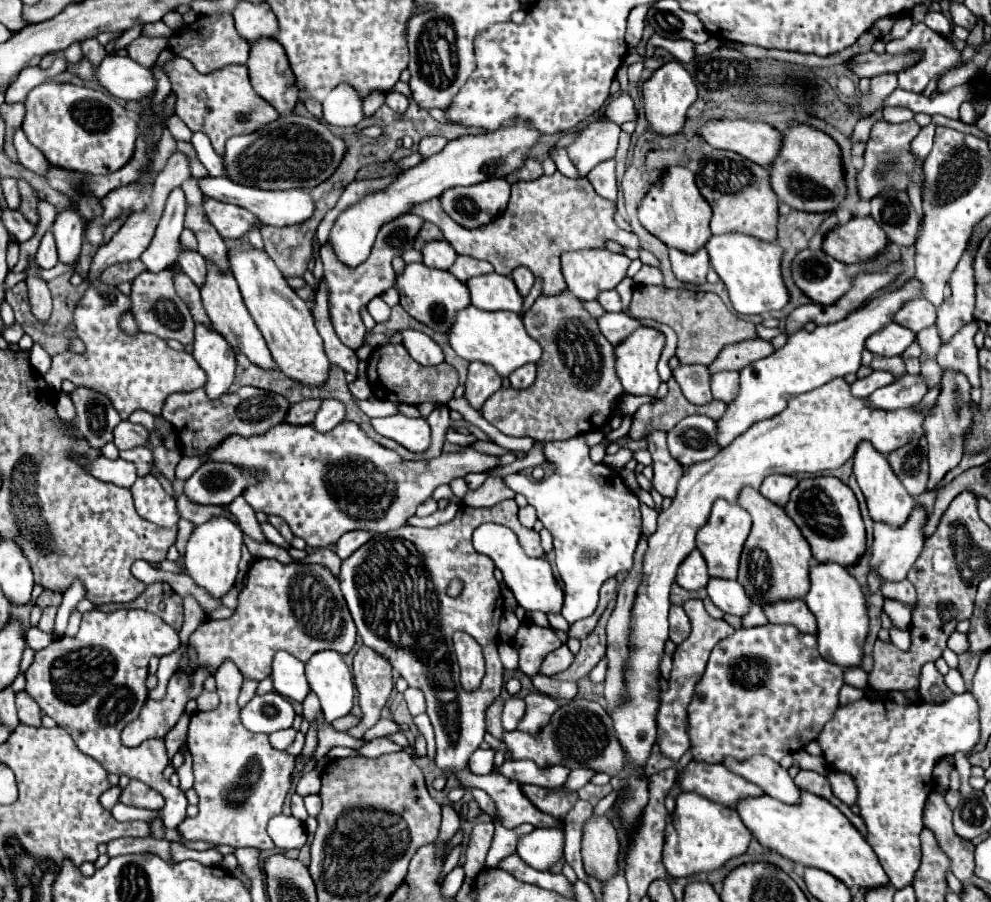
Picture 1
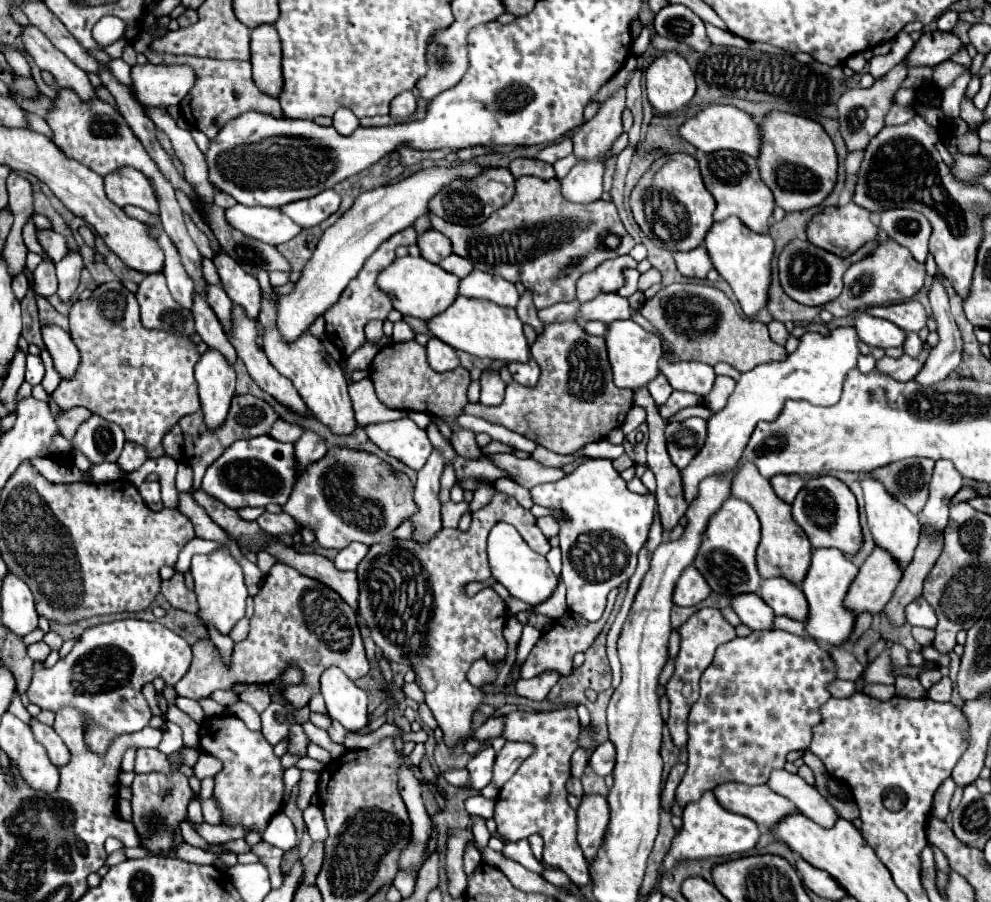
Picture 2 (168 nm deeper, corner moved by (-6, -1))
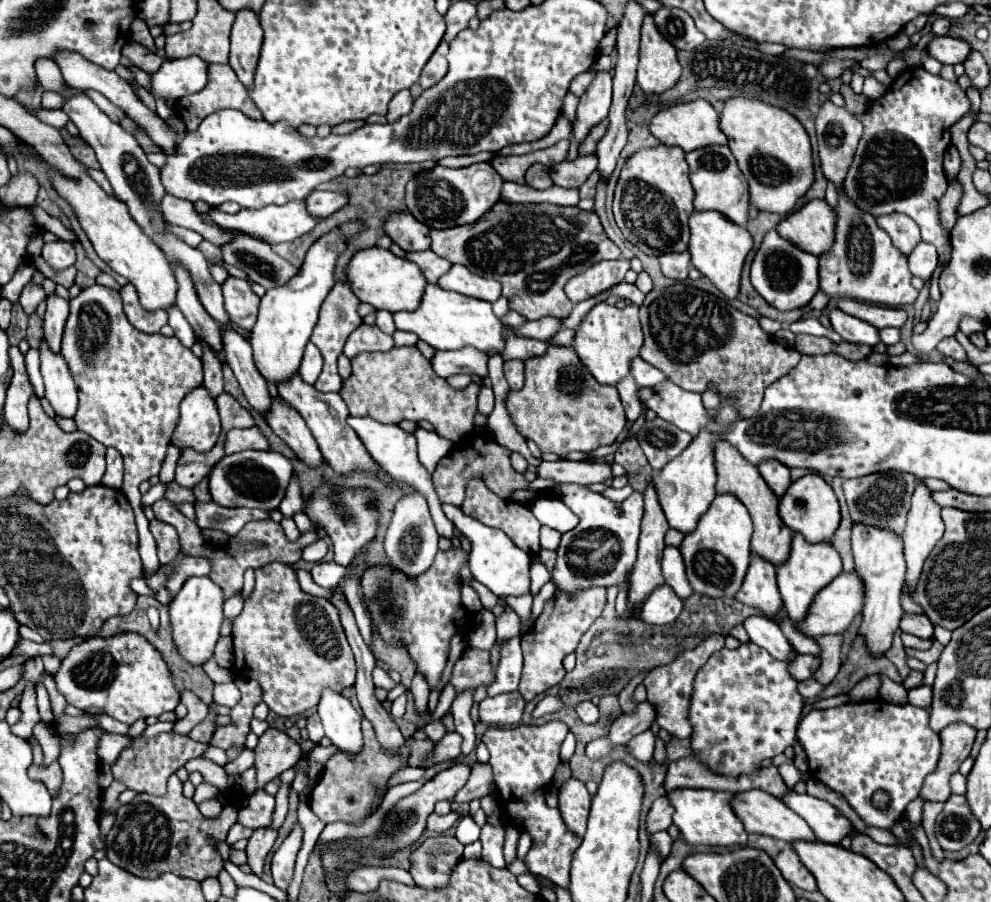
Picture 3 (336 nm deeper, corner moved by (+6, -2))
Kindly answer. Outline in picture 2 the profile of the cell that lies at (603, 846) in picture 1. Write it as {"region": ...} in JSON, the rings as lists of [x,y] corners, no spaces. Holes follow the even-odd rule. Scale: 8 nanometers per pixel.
{"region":[[[582,796],[582,802],[576,810],[578,814],[578,844],[586,856],[592,860],[596,850],[602,844],[604,832],[610,822],[610,808],[604,796]]]}

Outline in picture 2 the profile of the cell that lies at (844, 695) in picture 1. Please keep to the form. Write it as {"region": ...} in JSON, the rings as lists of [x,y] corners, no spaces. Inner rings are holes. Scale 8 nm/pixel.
{"region":[[[836,680],[836,682],[830,682],[830,684],[828,684],[828,692],[830,692],[834,698],[848,698],[848,696],[852,696],[856,690],[854,690],[854,682]]]}

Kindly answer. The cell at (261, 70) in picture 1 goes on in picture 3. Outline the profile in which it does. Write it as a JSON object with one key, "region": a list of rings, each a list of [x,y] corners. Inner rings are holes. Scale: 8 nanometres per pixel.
{"region":[[[238,11],[230,39],[230,67],[246,87],[252,87],[262,47],[262,27],[258,23],[258,15],[254,11]]]}

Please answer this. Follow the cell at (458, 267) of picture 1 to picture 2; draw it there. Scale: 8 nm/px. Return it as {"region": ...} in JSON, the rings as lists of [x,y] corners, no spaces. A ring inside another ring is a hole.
{"region":[[[450,254],[448,258],[444,258],[444,260],[440,262],[440,266],[442,266],[446,272],[450,272],[450,274],[454,274],[454,276],[458,276],[458,278],[468,276],[470,270],[472,270],[472,264],[470,264],[466,258],[460,258],[460,256],[456,256],[456,254]]]}

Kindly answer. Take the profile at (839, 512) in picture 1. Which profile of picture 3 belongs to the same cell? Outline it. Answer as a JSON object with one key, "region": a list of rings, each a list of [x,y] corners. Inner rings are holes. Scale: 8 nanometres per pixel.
{"region":[[[804,475],[794,481],[780,499],[778,513],[792,533],[802,533],[808,543],[830,543],[840,525],[840,505],[832,487],[820,475]]]}

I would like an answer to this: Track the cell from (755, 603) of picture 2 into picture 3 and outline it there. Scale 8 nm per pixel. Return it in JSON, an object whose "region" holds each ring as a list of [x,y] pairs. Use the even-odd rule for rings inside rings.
{"region":[[[750,615],[744,619],[744,629],[750,635],[750,641],[764,647],[776,659],[788,659],[792,653],[790,643],[784,639],[780,627],[764,615]]]}

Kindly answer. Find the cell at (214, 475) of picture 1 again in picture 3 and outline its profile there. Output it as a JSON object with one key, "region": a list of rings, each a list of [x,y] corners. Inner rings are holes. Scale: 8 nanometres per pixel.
{"region":[[[246,449],[222,457],[208,473],[208,487],[212,501],[222,507],[258,507],[270,511],[278,509],[286,493],[290,475],[292,475],[292,463],[282,453]]]}

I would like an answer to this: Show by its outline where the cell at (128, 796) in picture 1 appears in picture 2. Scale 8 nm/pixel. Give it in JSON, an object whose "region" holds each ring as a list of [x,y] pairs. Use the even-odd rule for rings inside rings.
{"region":[[[182,748],[168,754],[172,778],[166,778],[166,774],[136,774],[132,784],[132,824],[140,834],[140,846],[154,856],[170,854],[178,844],[184,842],[180,822],[188,818],[188,804],[194,798],[194,792],[188,786],[188,778],[178,770],[184,764],[180,752]]]}

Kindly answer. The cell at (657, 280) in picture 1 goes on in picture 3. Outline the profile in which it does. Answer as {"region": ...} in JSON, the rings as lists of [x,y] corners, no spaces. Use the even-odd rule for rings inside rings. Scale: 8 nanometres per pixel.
{"region":[[[598,303],[596,307],[590,309],[590,313],[576,329],[576,339],[572,345],[576,347],[576,353],[580,355],[588,371],[596,375],[598,383],[616,385],[630,373],[630,363],[634,357],[638,357],[642,343],[644,343],[644,333],[640,327],[638,306],[630,303],[624,309],[618,309],[608,303]]]}

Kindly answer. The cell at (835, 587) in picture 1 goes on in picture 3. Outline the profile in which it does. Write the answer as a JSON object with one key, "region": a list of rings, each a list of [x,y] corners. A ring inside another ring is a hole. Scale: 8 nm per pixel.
{"region":[[[794,535],[790,557],[776,571],[778,571],[776,573],[778,587],[780,587],[780,593],[784,599],[784,609],[794,623],[800,623],[802,619],[806,619],[816,593],[820,593],[832,579],[836,579],[842,573],[842,561],[840,561],[838,551],[830,543],[814,543],[812,545],[802,535]]]}

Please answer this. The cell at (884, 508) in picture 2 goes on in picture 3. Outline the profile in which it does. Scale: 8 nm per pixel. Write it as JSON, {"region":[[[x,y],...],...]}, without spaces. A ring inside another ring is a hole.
{"region":[[[854,523],[852,551],[854,551],[856,571],[862,575],[864,585],[866,585],[866,603],[862,611],[860,635],[866,637],[868,649],[874,655],[880,655],[880,653],[886,653],[886,649],[892,645],[892,635],[898,629],[900,617],[904,615],[902,605],[900,605],[900,591],[906,579],[904,541],[902,541],[902,535],[894,533],[892,529]]]}

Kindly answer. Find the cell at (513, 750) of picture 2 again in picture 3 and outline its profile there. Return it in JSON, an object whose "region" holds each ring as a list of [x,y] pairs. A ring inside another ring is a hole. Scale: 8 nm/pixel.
{"region":[[[476,763],[472,767],[468,783],[458,791],[458,795],[456,795],[454,801],[456,803],[470,803],[472,799],[486,797],[492,791],[492,783],[494,783],[492,765],[490,763]]]}

